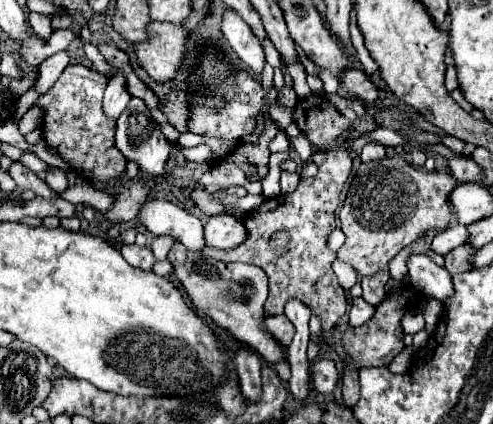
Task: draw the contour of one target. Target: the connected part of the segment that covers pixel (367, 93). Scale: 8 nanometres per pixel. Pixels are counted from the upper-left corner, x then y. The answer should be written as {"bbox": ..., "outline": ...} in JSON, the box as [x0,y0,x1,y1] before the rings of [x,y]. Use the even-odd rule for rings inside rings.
{"bbox":[337,68,379,102],"outline":[[[353,68],[353,70],[347,70],[339,78],[339,92],[337,94],[373,102],[379,96],[379,86],[373,76],[367,76],[361,68]]]}

